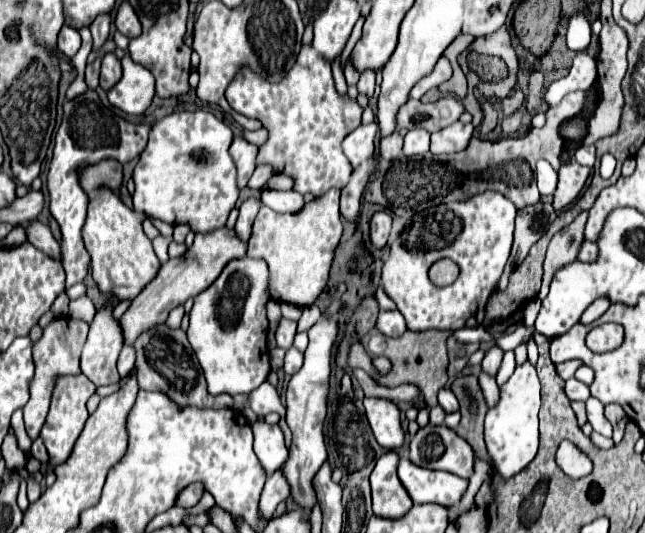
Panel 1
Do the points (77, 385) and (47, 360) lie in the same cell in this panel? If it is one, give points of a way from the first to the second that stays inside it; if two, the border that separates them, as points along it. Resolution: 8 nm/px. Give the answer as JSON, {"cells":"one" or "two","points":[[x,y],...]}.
{"cells":"two","points":[[40,436],[50,410],[55,378],[60,375],[77,375],[80,373]]}

